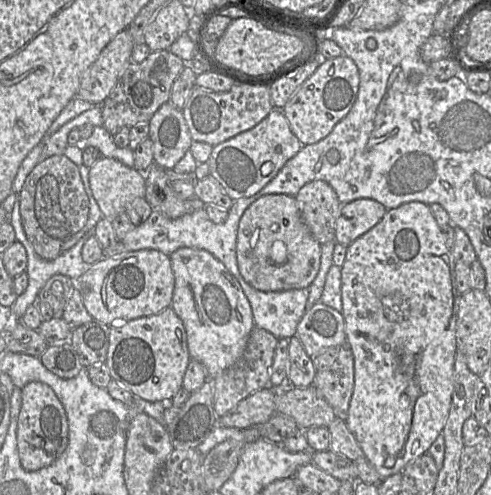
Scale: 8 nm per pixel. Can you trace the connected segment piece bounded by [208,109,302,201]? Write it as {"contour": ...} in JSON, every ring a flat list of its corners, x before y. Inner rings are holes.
{"contour":[[273,109,255,127,213,146,208,161,210,176,221,184,233,201,251,197,268,184,301,147,282,110]]}

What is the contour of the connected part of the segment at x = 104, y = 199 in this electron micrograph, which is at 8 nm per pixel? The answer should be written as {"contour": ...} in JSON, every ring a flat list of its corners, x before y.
{"contour":[[101,157,89,170,89,184,92,194,102,212,102,217,112,221,117,215,125,213,129,204,136,198,145,198,146,176,120,161]]}

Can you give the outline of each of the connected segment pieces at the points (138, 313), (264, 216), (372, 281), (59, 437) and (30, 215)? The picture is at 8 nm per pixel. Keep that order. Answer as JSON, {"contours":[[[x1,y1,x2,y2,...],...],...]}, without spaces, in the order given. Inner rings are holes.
{"contours":[[[138,250,88,265,76,283,93,319,112,327,171,307,175,278,168,255,157,250]],[[267,194,243,213,237,232,237,263,244,280,263,292,308,288,321,261,321,244,303,221,294,196]],[[409,202,398,208,387,210,378,224,347,247,346,258,341,267,342,315,345,320,346,344,354,356,354,390,345,421,365,458,382,479,402,472,409,463,427,453,432,443,442,433,448,418,454,390,457,315,460,298,463,295,456,287,455,265,455,259,445,244,444,235,430,206,422,202]],[[33,381,22,389,22,404,18,417,17,445,20,463,28,472,53,464,66,450,69,442,68,418,53,389]],[[65,155,43,158,30,172,19,193,21,224,37,255,47,261,56,259,62,245,87,223,89,199,79,167]]]}

